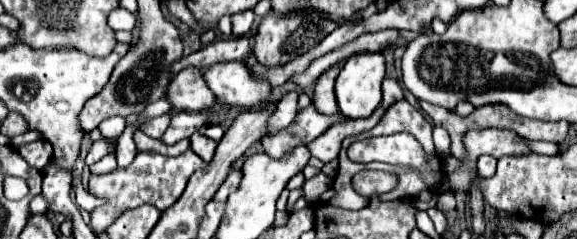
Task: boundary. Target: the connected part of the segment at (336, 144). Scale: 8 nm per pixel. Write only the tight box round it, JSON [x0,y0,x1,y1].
[307,107,385,163]

